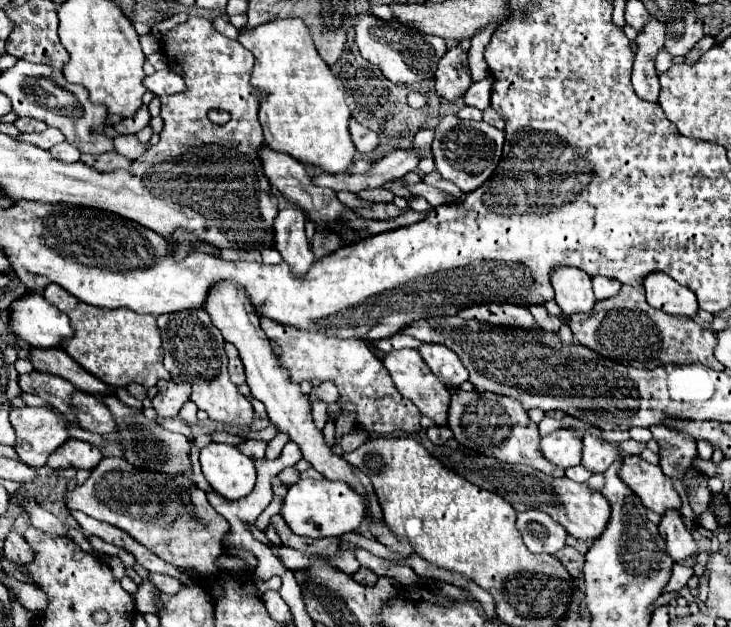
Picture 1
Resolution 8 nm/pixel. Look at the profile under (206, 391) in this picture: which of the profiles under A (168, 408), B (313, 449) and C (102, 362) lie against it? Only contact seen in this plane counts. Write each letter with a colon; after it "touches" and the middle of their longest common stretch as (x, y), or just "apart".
A: touches (184, 381)
B: touches (214, 324)
C: touches (163, 349)

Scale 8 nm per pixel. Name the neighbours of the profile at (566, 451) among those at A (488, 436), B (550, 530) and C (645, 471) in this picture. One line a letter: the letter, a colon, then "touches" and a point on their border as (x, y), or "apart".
A: touches (548, 459)
B: apart
C: apart

